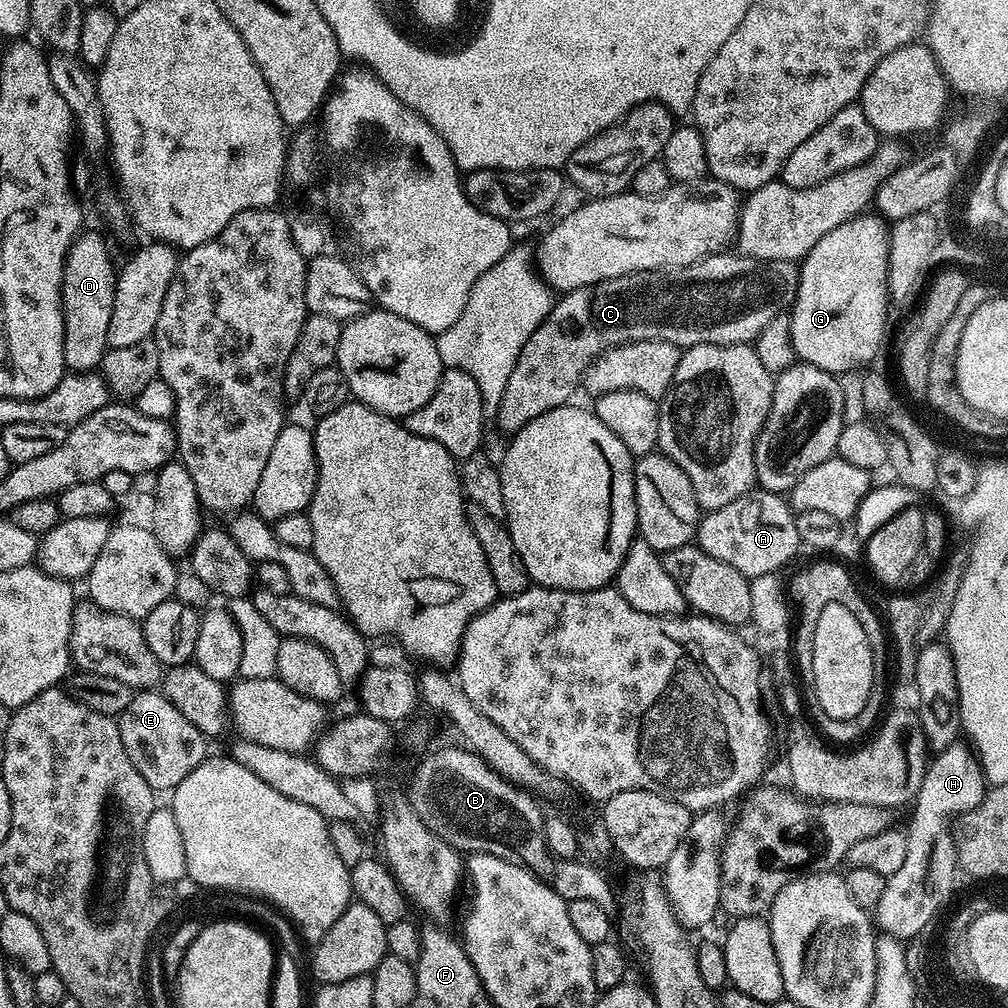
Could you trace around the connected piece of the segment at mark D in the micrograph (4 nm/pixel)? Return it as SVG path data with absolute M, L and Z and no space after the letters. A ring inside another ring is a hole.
M81 231L68 248L60 287L60 305L64 315L64 366L68 372L99 369L108 351L110 314L114 314L117 265L112 265L108 244L96 232Z

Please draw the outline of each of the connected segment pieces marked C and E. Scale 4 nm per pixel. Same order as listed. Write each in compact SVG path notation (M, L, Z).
M743 254L728 255L708 256L704 260L695 260L694 263L686 265L685 268L670 268L654 272L631 272L625 276L603 280L597 284L584 284L581 288L576 288L572 292L563 293L553 303L547 318L534 330L534 334L530 335L529 341L526 342L522 352L518 355L517 365L514 366L514 372L510 374L506 390L502 393L501 404L497 406L494 415L497 426L502 431L508 432L507 434L514 434L534 418L538 418L555 408L565 407L571 401L568 399L575 394L576 387L578 389L581 387L584 373L588 371L589 364L593 364L606 350L617 348L623 344L633 344L639 340L665 340L678 345L681 350L687 350L693 348L695 344L748 344L755 341L761 330L766 326L770 326L770 322L775 316L787 313L791 309L792 303L796 300L796 288L800 285L800 268L791 260L759 260L753 256Z
M140 690L133 695L130 706L118 717L122 746L126 746L126 754L130 754L130 762L134 762L134 770L146 778L148 785L154 790L168 788L175 790L182 778L190 774L206 759L204 743L206 737L178 710L178 706L164 697L160 690Z

